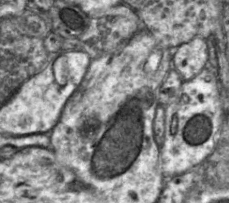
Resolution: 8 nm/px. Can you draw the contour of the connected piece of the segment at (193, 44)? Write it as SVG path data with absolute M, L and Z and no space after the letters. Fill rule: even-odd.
M201 37L181 44L172 53L172 67L184 81L195 77L207 64L207 40Z

